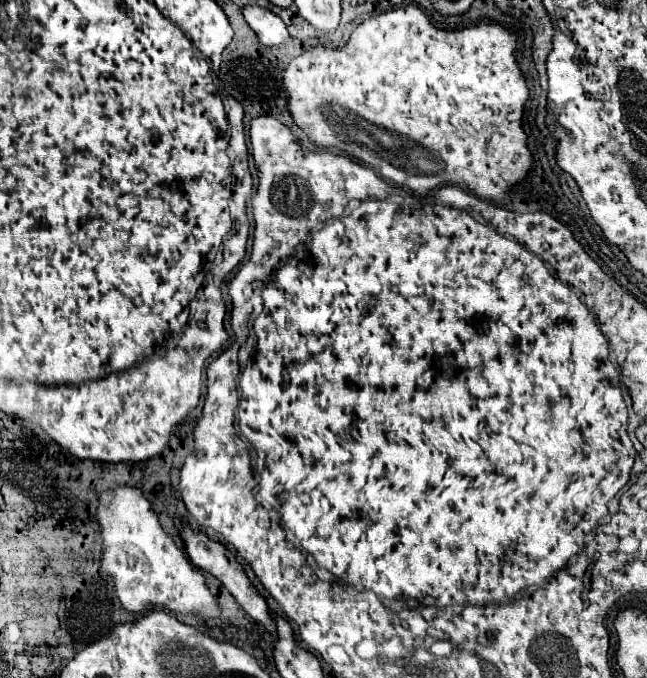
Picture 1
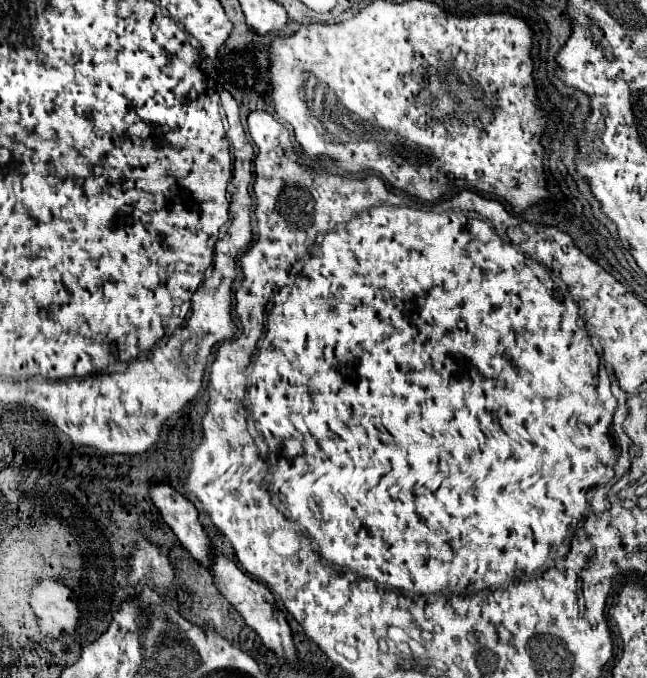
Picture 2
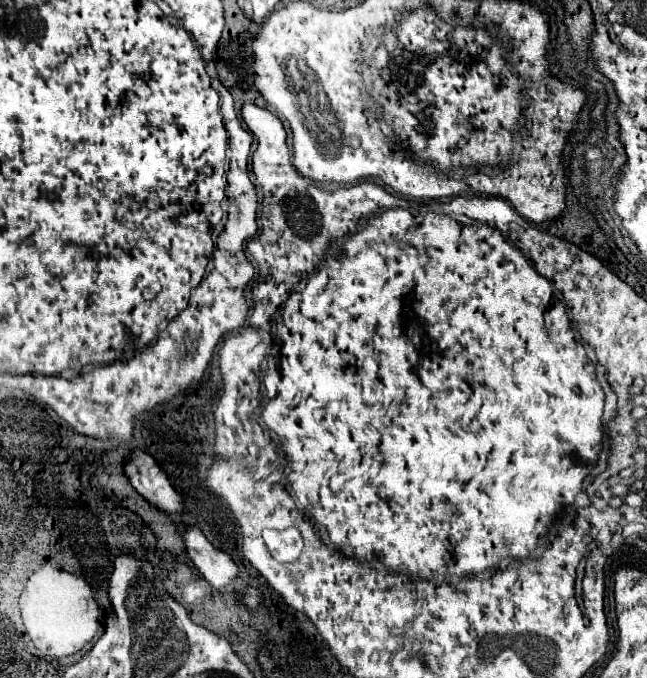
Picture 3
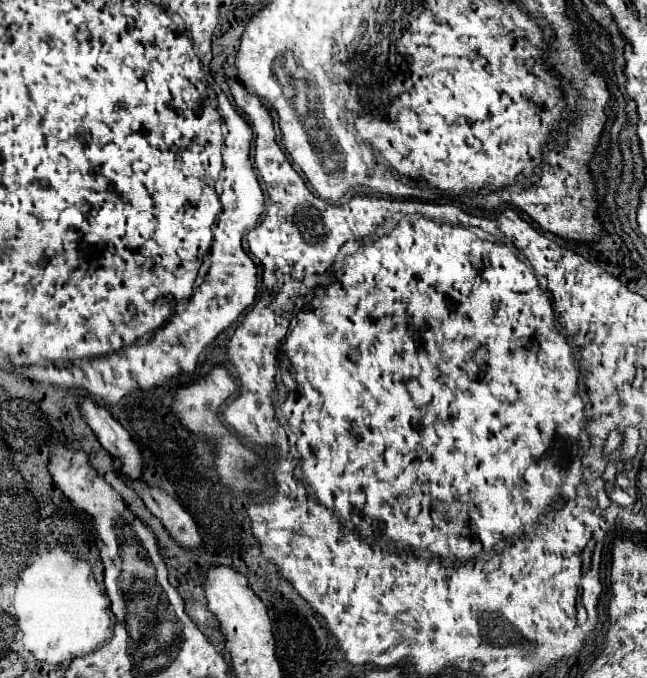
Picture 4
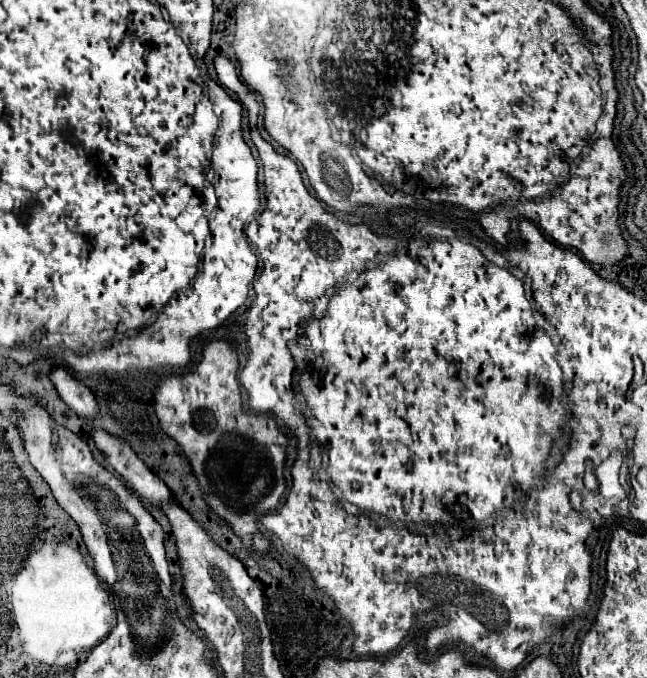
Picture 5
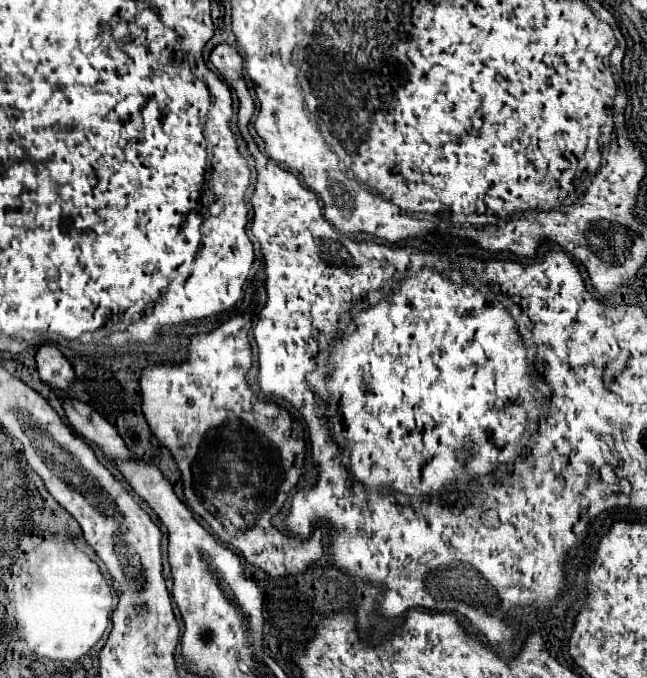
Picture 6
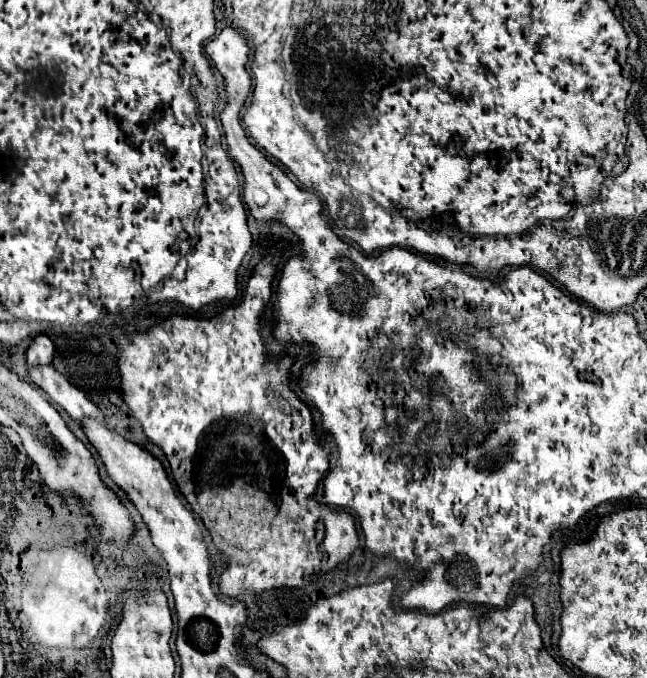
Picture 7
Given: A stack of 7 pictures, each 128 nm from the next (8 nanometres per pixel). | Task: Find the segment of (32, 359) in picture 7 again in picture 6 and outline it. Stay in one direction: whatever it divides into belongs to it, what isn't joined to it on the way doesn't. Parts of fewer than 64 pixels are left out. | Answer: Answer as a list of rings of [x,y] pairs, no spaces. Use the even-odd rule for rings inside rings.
[[[52,344],[40,346],[34,360],[42,382],[46,382],[50,388],[68,390],[72,386],[72,380],[74,380],[72,366],[56,346]]]

